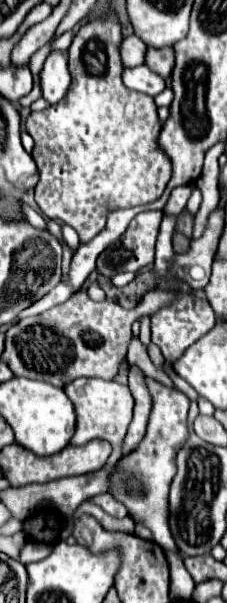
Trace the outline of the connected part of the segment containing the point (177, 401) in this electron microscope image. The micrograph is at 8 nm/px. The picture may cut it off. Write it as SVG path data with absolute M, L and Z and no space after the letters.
M148 379L148 389L154 405L152 405L146 437L140 441L136 451L132 451L128 457L124 457L118 463L116 471L112 473L110 493L128 507L130 517L134 521L142 521L152 531L154 541L164 551L178 553L178 547L168 529L168 487L176 473L176 465L174 465L176 451L188 437L186 417L188 417L190 399L184 393L170 389L154 379Z

